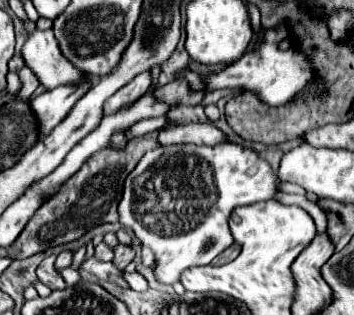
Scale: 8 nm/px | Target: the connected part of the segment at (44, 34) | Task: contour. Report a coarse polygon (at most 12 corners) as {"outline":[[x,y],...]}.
{"outline":[[36,28],[22,58],[46,90],[80,82],[52,30]]}

